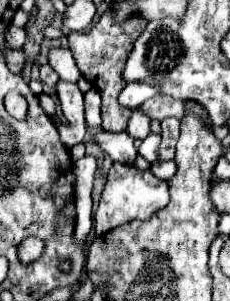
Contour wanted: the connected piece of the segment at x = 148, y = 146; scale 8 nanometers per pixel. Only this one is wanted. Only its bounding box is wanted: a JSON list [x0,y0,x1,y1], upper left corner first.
[139,133,161,163]

